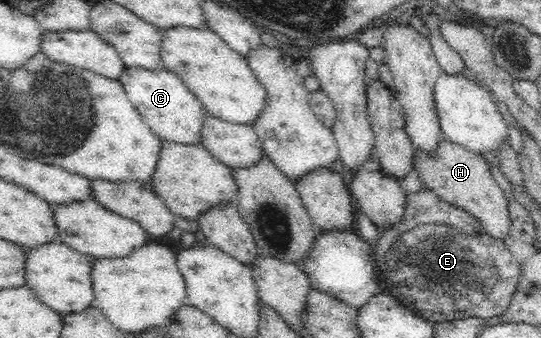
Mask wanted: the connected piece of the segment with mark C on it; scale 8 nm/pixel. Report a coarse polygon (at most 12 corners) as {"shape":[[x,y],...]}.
{"shape":[[164,67],[119,81],[157,137],[201,144],[206,113]]}

